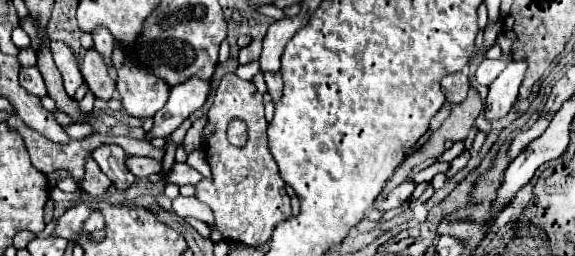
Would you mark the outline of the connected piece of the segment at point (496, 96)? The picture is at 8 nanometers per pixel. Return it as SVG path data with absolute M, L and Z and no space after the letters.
M512 60L504 68L504 72L488 86L490 90L488 90L488 96L484 102L484 108L486 108L484 116L488 122L500 120L510 112L510 108L518 100L518 88L522 84L524 72L526 72L526 62Z

